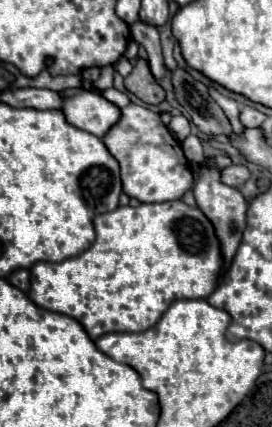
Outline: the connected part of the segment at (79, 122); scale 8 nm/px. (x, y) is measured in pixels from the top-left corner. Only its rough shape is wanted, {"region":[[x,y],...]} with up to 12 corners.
{"region":[[90,89],[64,97],[70,125],[96,137],[120,109]]}

